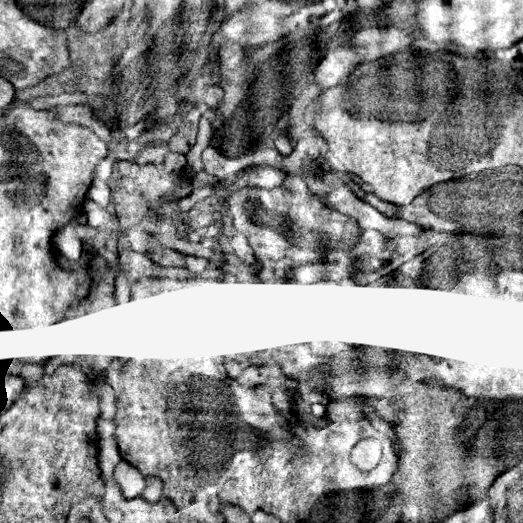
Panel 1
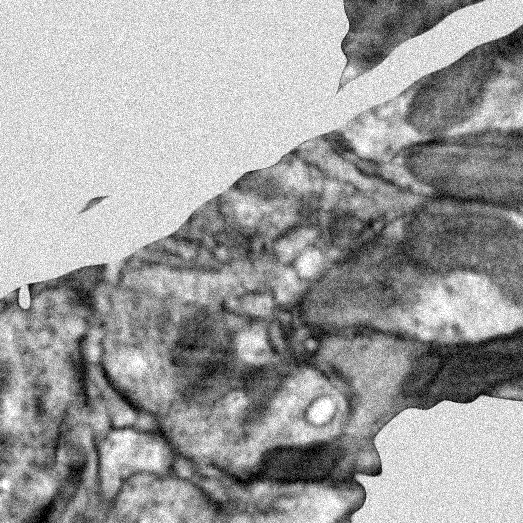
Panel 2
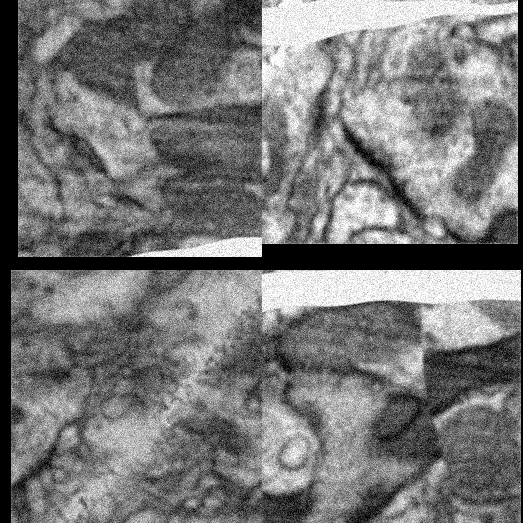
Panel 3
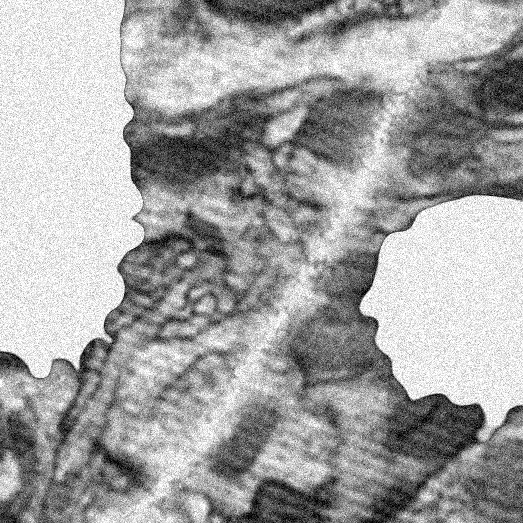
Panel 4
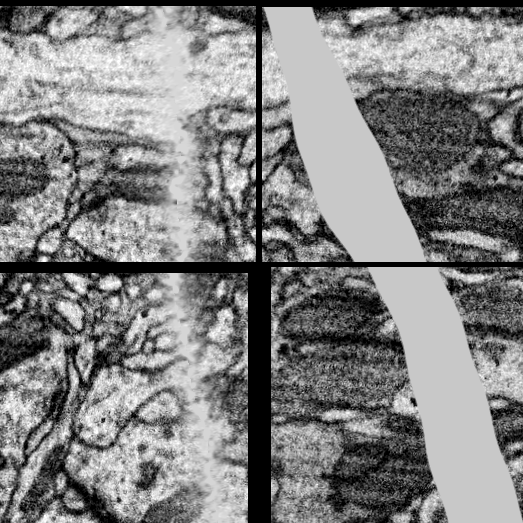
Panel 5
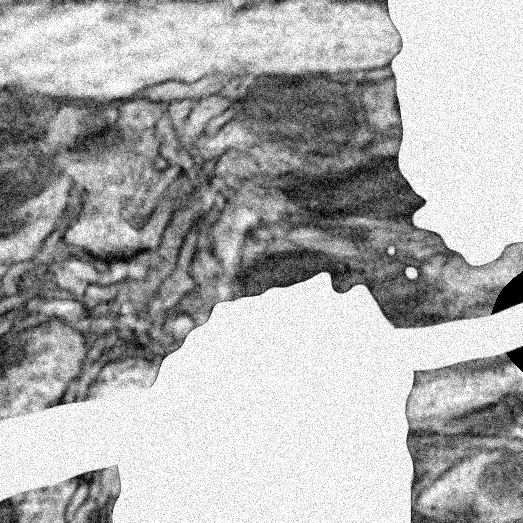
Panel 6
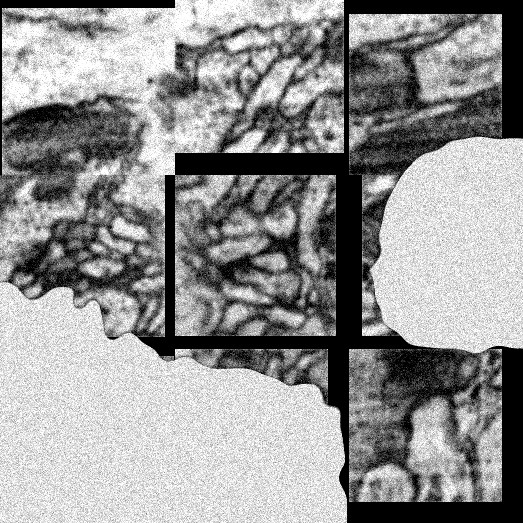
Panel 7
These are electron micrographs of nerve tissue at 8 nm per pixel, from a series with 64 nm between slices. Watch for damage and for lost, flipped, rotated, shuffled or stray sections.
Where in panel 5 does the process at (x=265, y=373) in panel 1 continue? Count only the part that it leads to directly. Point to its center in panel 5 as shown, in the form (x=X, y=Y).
(x=216, y=360)

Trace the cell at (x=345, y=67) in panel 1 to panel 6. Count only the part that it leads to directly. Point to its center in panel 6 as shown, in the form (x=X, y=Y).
(x=208, y=109)

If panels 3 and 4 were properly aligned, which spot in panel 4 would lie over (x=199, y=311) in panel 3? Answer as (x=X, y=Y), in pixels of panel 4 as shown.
(x=194, y=86)

